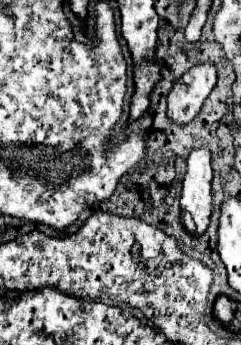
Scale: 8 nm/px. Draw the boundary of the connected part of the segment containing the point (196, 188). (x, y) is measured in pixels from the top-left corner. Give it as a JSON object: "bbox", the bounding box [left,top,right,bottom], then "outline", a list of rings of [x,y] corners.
{"bbox":[181,146,211,234],"outline":[[[209,146],[193,148],[187,158],[187,172],[181,190],[181,210],[189,212],[195,234],[203,234],[211,216],[211,150]]]}

